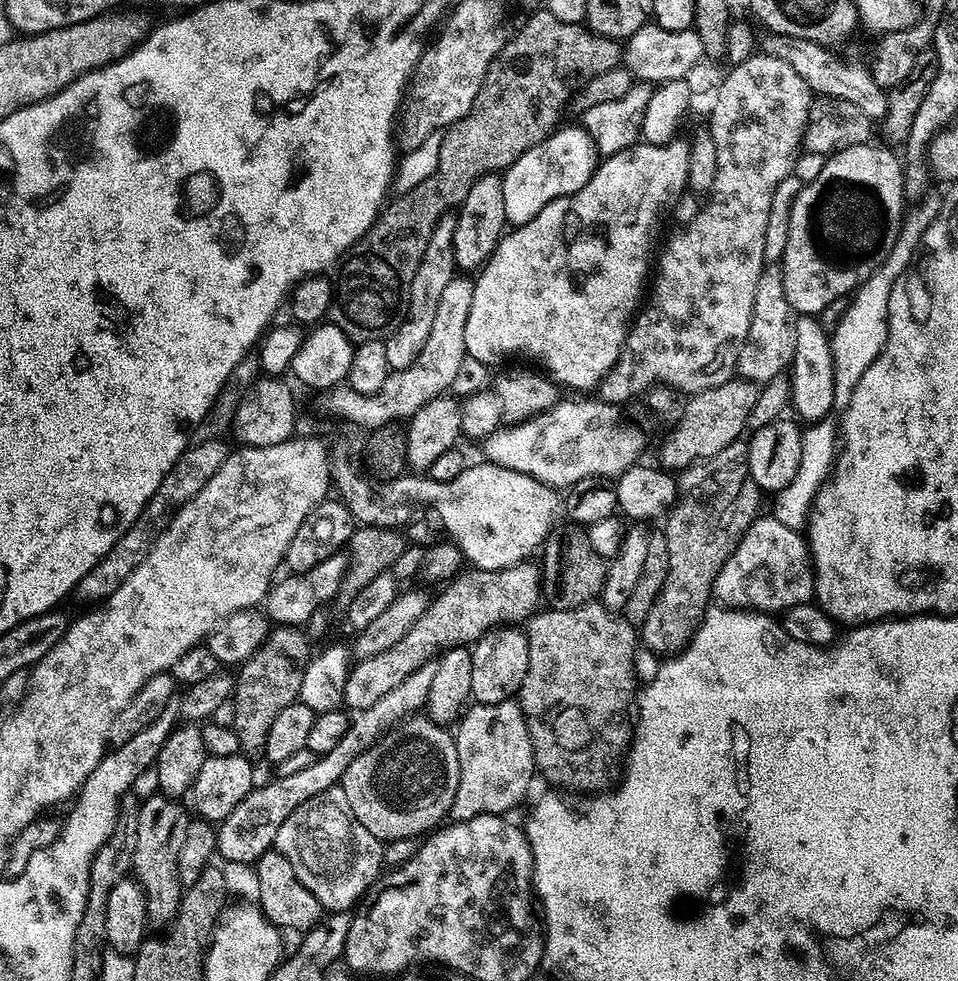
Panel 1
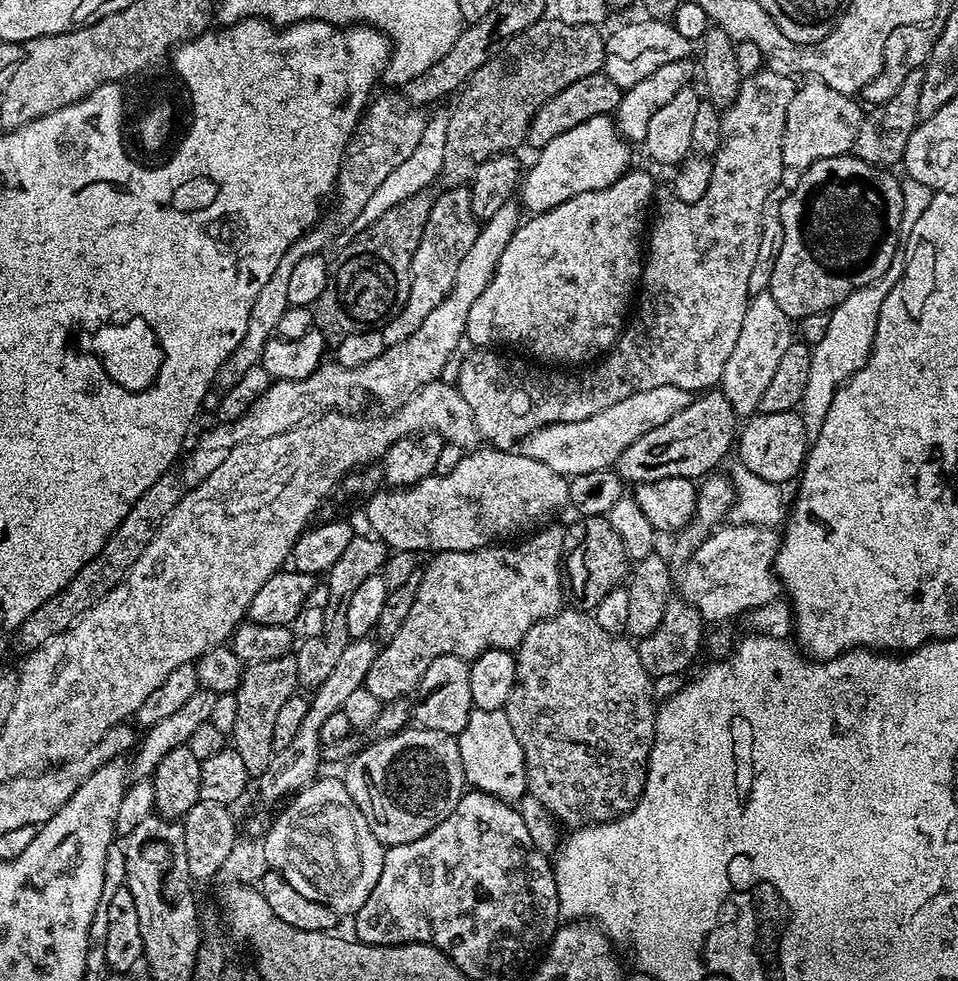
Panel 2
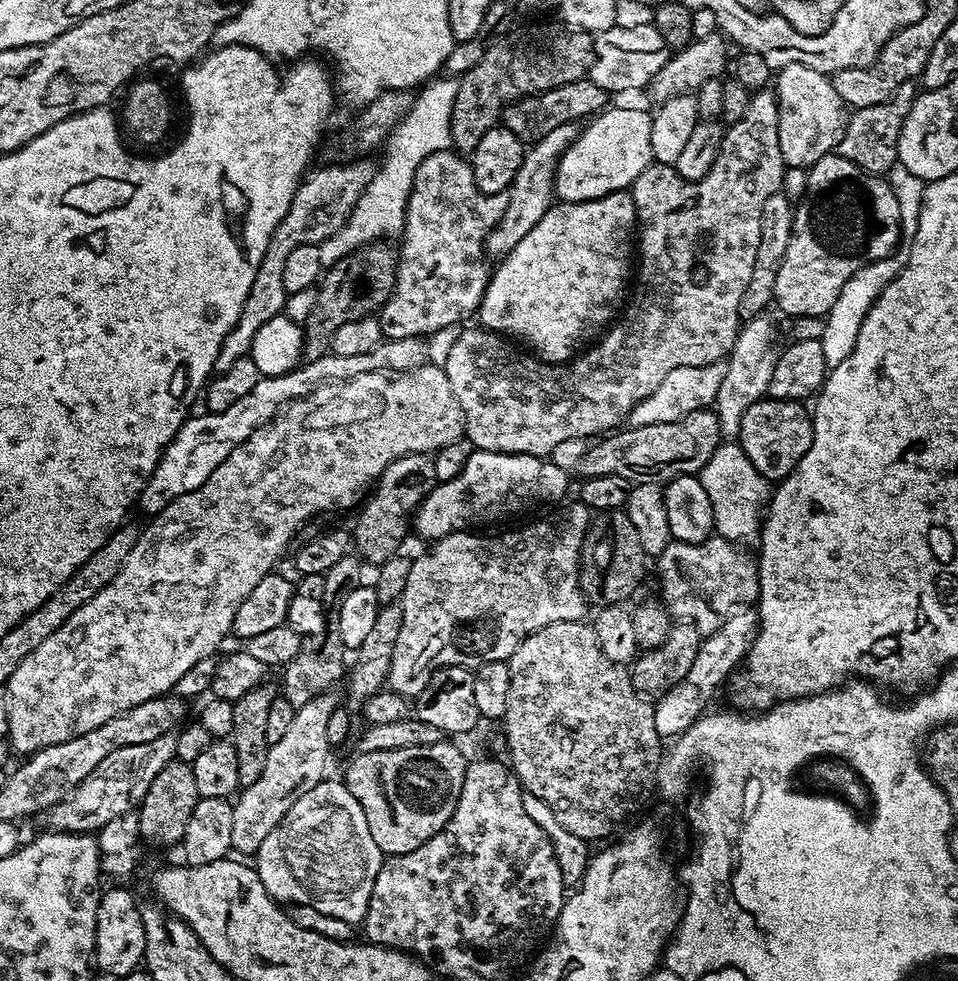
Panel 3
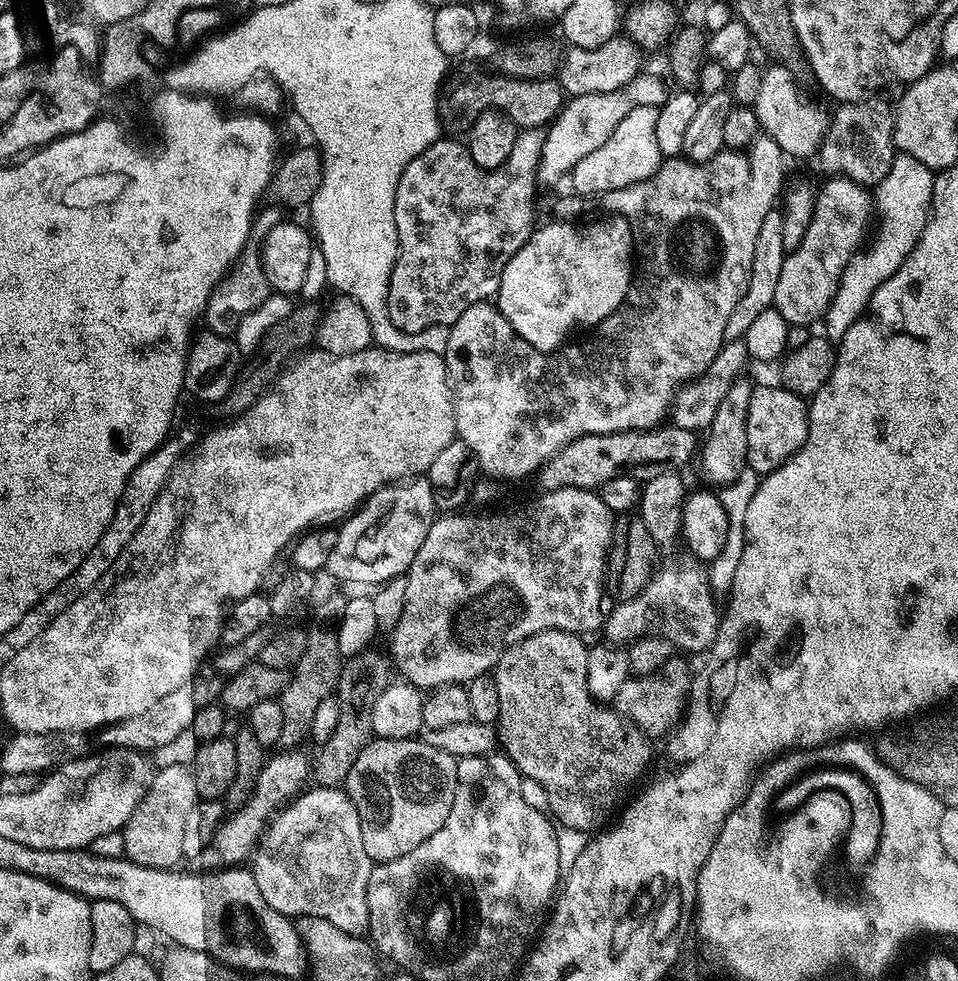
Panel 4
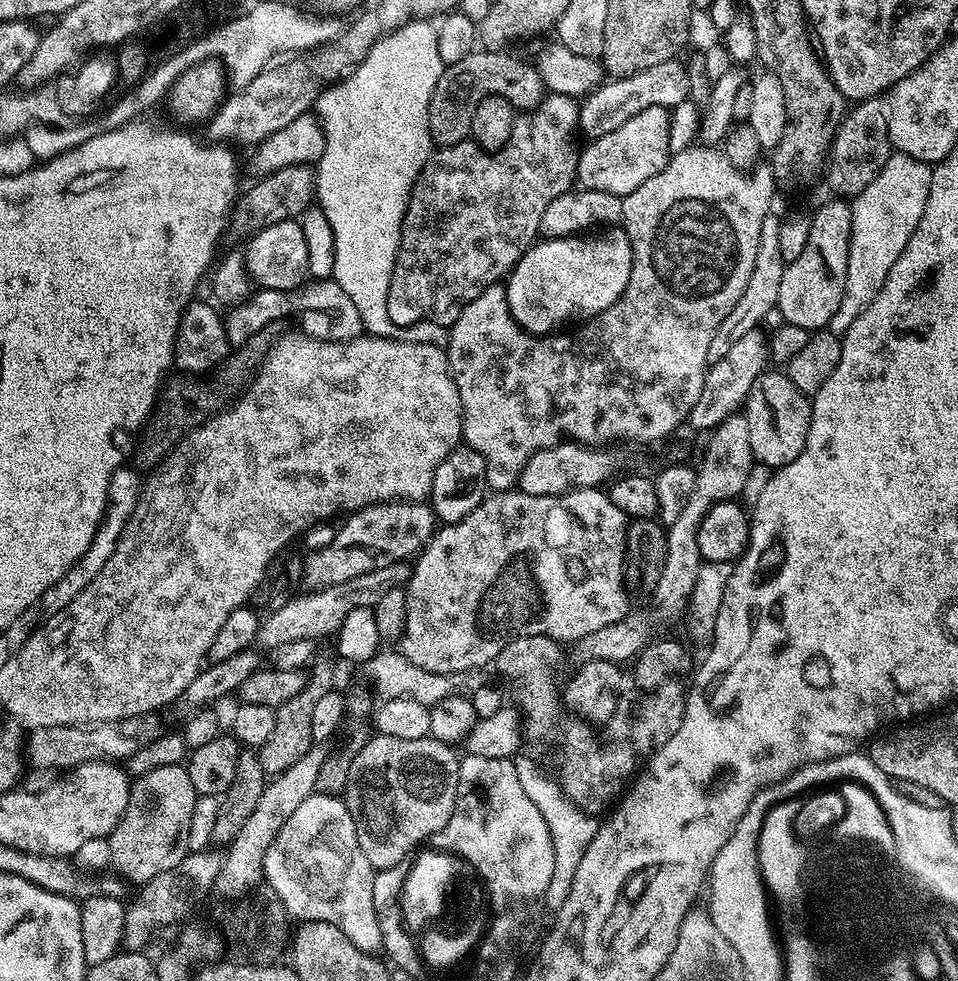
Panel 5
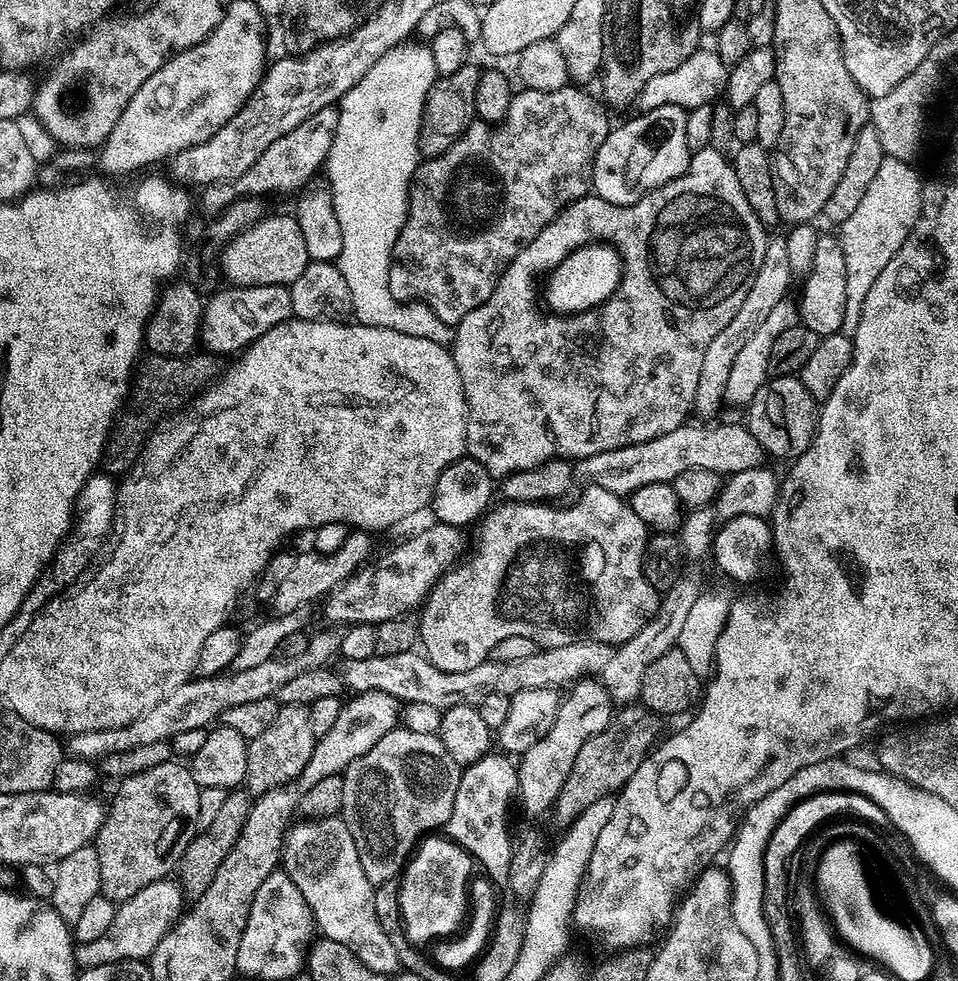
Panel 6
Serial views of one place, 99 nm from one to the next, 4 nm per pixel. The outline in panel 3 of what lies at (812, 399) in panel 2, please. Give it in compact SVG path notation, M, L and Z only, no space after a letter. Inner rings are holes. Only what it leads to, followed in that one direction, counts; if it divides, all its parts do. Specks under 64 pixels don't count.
M897 247L896 251L891 252L886 258L861 263L850 282L842 286L834 306L830 306L827 316L824 317L824 329L820 339L822 354L826 356L829 366L841 364L846 358L850 358L850 350L854 350L854 342L858 342L858 330L862 330L862 318L866 318L870 306L874 306L878 294L882 294L882 290L886 290L886 286L890 286L890 282L898 278L907 261L907 247Z

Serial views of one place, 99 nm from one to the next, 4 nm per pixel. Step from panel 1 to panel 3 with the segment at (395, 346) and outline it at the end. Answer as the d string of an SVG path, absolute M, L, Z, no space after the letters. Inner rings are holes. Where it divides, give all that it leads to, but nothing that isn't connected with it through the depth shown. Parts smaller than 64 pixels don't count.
M455 150L435 152L422 161L414 174L410 198L404 211L404 241L398 244L394 288L378 313L380 329L385 338L427 338L438 330L453 327L455 320L452 319L455 316L464 320L471 312L473 315L479 309L490 279L490 268L484 265L484 243L492 227L502 218L507 205L508 197L505 193L487 196L478 190L472 165L461 153Z

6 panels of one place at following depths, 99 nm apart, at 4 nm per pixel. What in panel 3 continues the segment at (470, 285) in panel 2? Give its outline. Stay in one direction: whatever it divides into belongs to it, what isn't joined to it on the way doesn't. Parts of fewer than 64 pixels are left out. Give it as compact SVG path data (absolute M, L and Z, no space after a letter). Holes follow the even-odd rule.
M575 123L557 126L550 134L537 140L525 151L522 166L506 193L508 197L506 210L499 222L492 227L484 243L485 253L489 257L508 256L510 250L514 250L514 246L518 246L518 242L522 242L522 238L526 238L526 234L530 234L530 230L534 230L534 226L542 222L542 214L546 214L546 210L550 210L554 203L556 169L560 167L565 152L576 143L577 139L578 128ZM411 336L401 340L385 339L374 350L370 350L370 354L354 354L354 358L327 354L317 361L301 363L281 376L261 376L258 382L254 382L253 388L242 398L238 398L238 402L233 402L227 410L205 411L204 416L189 415L175 438L165 446L160 460L148 475L148 480L140 491L138 508L145 512L145 517L151 518L157 516L166 506L170 506L174 498L182 498L182 494L198 490L198 486L202 486L202 482L210 478L214 462L221 459L225 450L246 443L255 428L269 424L276 419L281 409L293 400L308 396L320 384L331 384L333 380L349 380L363 372L411 372L427 359L427 343L419 336Z

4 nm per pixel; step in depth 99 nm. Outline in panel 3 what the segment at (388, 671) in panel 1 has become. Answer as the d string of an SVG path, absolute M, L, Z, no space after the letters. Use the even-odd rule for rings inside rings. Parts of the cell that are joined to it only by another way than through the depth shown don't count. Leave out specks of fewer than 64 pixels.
M579 502L573 504L565 503L561 512L548 516L545 520L536 520L533 524L524 524L513 532L504 532L501 536L479 536L481 533L476 530L467 532L455 532L446 534L441 540L431 545L429 552L424 552L413 559L410 566L410 578L406 578L406 590L400 597L399 603L402 606L402 631L398 634L398 642L394 642L394 654L390 662L387 687L405 698L415 698L420 691L430 682L430 678L440 668L450 666L462 666L463 668L477 669L481 664L494 662L495 660L507 661L509 656L514 654L526 637L542 630L542 626L550 626L550 622L574 622L584 620L584 611L590 608L587 600L584 599L584 592L580 589L580 551L584 545L584 539L588 533L590 523L590 510L586 505Z

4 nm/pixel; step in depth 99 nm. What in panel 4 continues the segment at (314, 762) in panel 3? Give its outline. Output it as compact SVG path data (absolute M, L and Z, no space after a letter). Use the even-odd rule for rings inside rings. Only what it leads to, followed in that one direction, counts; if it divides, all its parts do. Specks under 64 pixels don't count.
M300 750L280 751L272 754L277 754L277 756L269 755L265 759L262 774L258 774L256 785L253 786L248 801L225 819L224 823L220 825L220 829L214 834L210 846L206 846L206 850L202 850L202 854L198 858L201 869L219 870L243 865L255 853L261 836L268 831L268 825L272 823L276 813L309 783L309 753L307 756L304 752L296 752Z

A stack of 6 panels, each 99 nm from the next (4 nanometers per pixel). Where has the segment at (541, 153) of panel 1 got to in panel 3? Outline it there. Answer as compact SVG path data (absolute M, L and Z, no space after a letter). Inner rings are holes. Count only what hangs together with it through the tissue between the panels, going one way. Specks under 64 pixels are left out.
M608 106L592 116L590 123L556 169L555 195L566 204L597 200L606 194L631 189L638 174L647 172L654 163L650 150L651 111Z

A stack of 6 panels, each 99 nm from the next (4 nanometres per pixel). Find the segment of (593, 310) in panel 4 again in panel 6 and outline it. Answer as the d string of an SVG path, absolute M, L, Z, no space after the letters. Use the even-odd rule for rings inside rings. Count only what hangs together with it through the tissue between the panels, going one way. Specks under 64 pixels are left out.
M593 242L576 248L562 262L547 273L544 284L544 300L552 314L575 314L599 308L614 294L620 285L620 255L610 244Z

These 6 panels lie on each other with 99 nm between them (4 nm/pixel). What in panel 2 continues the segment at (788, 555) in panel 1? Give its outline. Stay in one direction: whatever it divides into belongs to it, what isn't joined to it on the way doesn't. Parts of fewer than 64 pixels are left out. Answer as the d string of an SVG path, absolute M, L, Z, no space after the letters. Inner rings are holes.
M725 523L716 529L694 550L689 560L683 561L684 573L678 576L678 592L683 599L694 607L704 617L705 621L732 620L741 617L752 609L764 607L781 595L782 585L776 578L776 555L780 549L781 537L775 527L764 527L754 524Z

